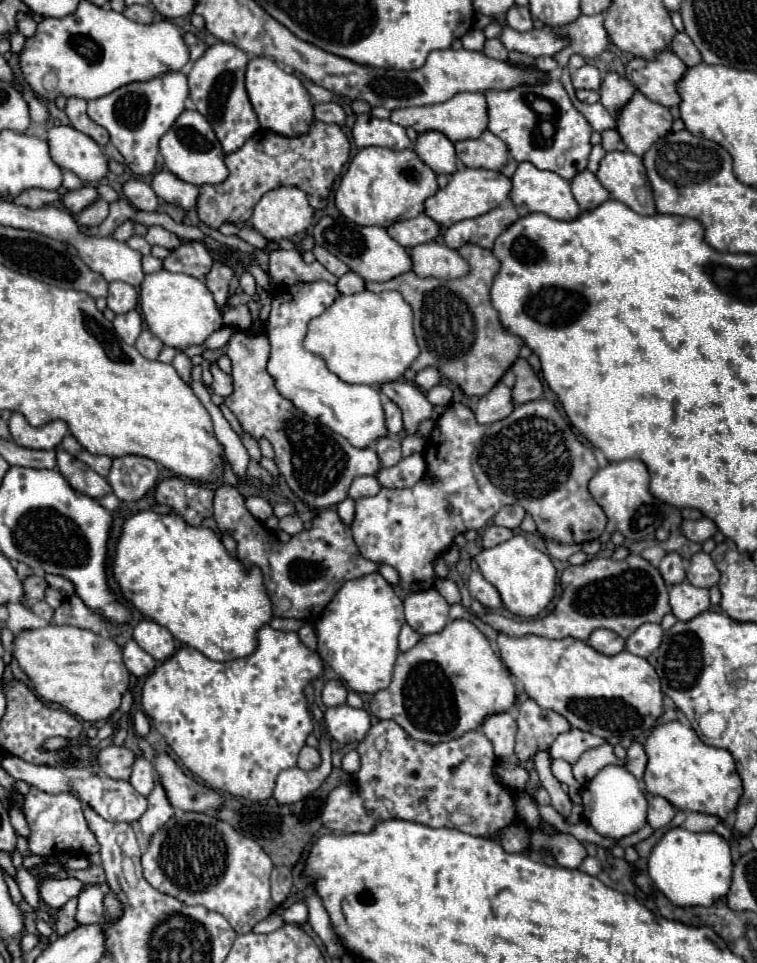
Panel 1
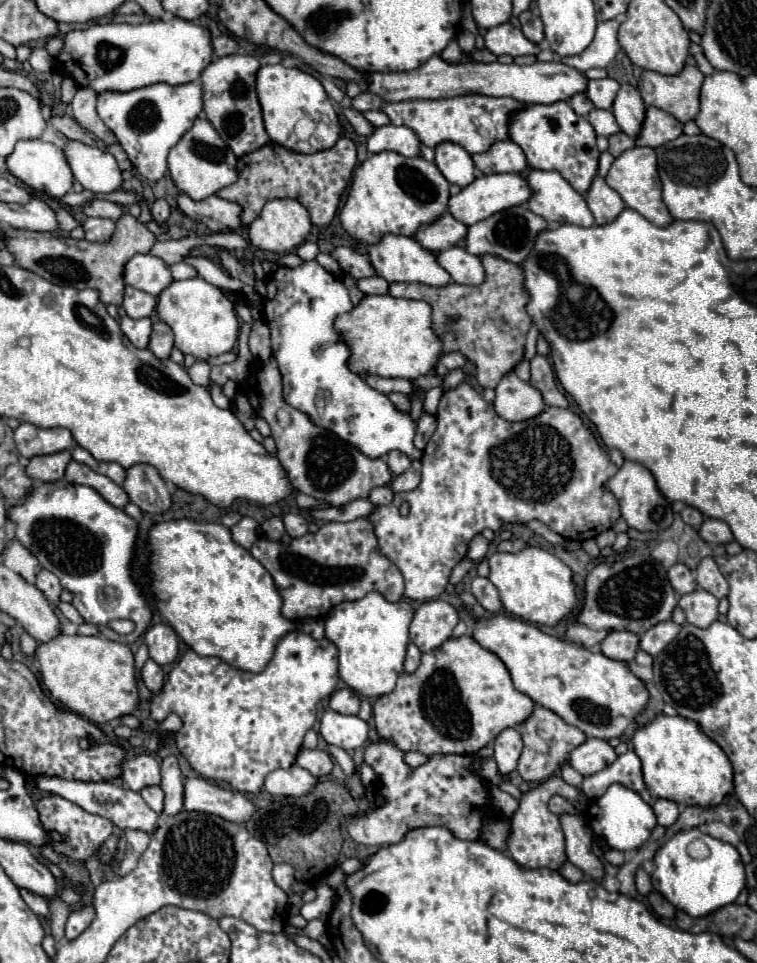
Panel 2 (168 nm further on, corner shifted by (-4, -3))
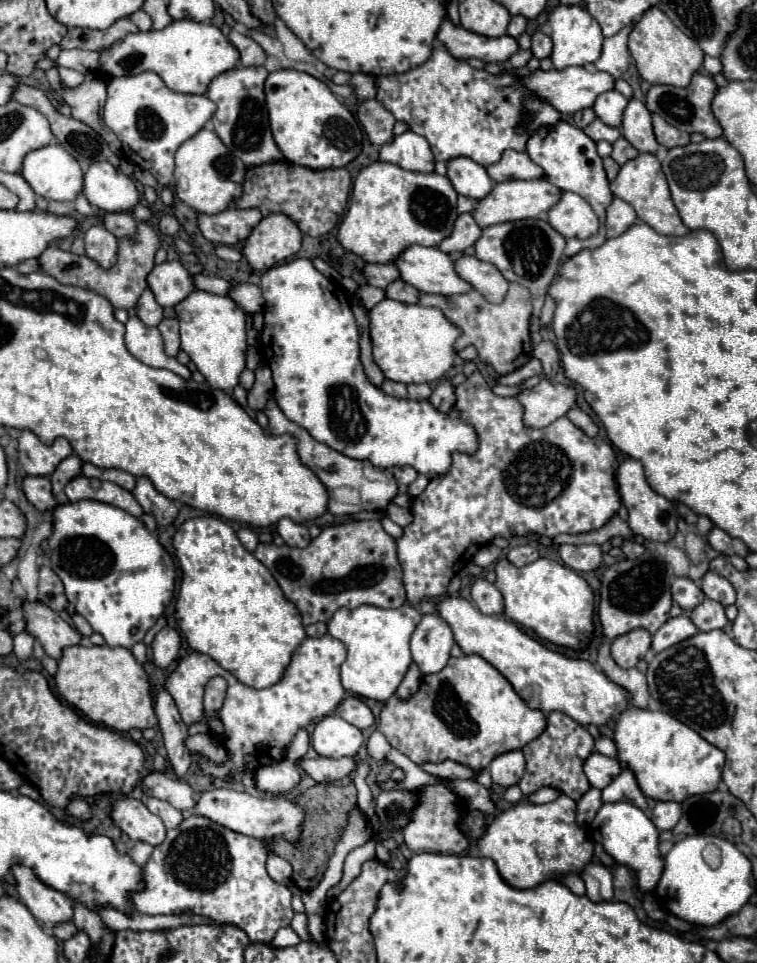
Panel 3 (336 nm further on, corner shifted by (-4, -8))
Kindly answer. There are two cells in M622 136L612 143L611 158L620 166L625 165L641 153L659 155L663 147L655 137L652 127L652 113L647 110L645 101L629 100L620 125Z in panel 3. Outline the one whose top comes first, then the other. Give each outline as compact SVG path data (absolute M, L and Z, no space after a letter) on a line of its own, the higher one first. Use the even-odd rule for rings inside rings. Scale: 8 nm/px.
M633 98L629 100L620 125L622 137L625 137L638 153L652 153L659 155L663 147L655 137L652 127L652 113L647 110L645 101Z
M619 136L619 139L615 143L612 143L611 158L620 166L625 165L627 161L631 161L637 155L640 155L640 153L638 153L637 149L625 137Z

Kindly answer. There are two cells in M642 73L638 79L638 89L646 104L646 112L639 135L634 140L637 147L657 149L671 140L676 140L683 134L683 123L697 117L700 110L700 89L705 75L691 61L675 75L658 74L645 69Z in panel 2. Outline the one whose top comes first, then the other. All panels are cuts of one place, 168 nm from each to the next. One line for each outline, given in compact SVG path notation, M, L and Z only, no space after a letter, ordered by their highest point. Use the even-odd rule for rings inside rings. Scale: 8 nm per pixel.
M688 61L683 69L675 75L658 74L658 72L645 69L642 73L641 78L638 79L638 89L646 107L654 106L654 108L669 112L681 123L694 120L697 117L700 110L700 89L705 79L705 75L697 69L697 65Z
M654 106L646 107L645 118L641 123L639 135L636 136L637 147L649 147L657 149L671 140L676 140L683 134L683 123Z

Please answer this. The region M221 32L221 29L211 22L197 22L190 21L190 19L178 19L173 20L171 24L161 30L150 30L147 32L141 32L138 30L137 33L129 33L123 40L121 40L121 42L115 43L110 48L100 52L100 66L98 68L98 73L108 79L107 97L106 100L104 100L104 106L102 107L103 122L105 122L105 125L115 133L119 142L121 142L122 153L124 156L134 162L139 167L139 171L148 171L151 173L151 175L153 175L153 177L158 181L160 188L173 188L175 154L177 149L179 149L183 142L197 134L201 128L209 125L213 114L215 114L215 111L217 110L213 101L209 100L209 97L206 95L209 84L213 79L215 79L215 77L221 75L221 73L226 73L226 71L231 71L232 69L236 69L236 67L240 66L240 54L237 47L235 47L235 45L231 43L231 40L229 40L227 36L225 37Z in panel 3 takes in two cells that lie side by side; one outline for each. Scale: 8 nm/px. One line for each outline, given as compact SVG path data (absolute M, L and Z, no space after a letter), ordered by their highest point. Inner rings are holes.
M178 19L161 30L129 33L121 42L100 52L98 73L107 77L137 75L153 71L177 93L205 95L215 77L240 66L240 54L221 29L211 22Z
M144 71L137 75L108 79L107 97L102 107L102 119L105 125L115 133L121 142L122 153L134 162L139 171L148 171L158 181L159 187L173 188L175 154L183 142L197 134L201 128L209 125L217 107L207 95L189 95L171 91L163 79L153 71Z

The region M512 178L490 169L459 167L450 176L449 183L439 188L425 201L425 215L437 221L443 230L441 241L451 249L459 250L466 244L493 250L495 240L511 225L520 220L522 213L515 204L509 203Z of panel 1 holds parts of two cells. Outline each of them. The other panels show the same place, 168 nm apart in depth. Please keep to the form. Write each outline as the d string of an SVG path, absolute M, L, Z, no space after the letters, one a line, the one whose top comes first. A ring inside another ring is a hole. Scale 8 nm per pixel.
M459 167L450 176L446 187L439 188L435 195L426 199L424 212L437 221L442 230L448 229L459 221L480 217L491 209L496 209L497 206L505 205L509 201L511 189L512 178L506 177L504 173L483 168Z
M507 202L480 217L465 219L451 225L448 229L443 230L440 239L451 249L459 250L463 245L472 244L493 250L497 237L511 225L516 224L516 221L522 216L515 204Z

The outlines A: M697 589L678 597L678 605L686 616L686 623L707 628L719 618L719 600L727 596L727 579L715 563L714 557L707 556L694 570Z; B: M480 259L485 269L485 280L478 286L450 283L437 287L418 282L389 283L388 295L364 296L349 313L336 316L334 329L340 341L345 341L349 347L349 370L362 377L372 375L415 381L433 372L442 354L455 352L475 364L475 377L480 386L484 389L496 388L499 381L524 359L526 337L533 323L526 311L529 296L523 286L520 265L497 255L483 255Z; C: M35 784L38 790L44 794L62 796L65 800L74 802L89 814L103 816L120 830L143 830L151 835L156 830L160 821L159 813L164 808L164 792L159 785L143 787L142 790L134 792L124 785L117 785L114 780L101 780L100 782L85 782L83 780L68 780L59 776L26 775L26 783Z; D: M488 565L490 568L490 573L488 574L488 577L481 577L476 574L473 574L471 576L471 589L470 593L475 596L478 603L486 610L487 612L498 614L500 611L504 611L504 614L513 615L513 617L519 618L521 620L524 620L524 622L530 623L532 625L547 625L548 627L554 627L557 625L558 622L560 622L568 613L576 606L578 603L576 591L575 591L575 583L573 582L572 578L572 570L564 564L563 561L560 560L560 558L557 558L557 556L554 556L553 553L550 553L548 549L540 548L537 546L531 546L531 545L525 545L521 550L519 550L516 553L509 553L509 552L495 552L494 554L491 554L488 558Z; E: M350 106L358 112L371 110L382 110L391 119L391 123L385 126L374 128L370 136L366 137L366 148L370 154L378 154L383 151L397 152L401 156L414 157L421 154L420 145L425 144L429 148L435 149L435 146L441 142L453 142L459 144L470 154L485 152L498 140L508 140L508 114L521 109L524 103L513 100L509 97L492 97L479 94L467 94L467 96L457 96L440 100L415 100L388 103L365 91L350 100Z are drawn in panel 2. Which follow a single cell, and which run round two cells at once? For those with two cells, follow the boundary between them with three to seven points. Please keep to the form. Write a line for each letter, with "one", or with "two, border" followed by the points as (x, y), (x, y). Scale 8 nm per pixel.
A: two, border (697, 587), (712, 593), (719, 599)
B: two, border (388, 295), (419, 299), (430, 306), (430, 328), (440, 342), (442, 353)
C: two, border (139, 791), (138, 793), (142, 799), (158, 815)
D: two, border (488, 577), (498, 591), (503, 609)
E: two, border (391, 123), (406, 125), (422, 143)

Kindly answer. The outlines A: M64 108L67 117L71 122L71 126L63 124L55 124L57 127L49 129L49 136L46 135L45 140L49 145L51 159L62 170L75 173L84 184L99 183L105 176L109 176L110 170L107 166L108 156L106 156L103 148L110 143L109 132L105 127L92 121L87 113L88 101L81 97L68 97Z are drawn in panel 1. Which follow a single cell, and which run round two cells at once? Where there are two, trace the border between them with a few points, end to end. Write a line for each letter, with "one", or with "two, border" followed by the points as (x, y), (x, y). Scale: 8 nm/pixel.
A: two, border (71, 126), (90, 136), (102, 149)

